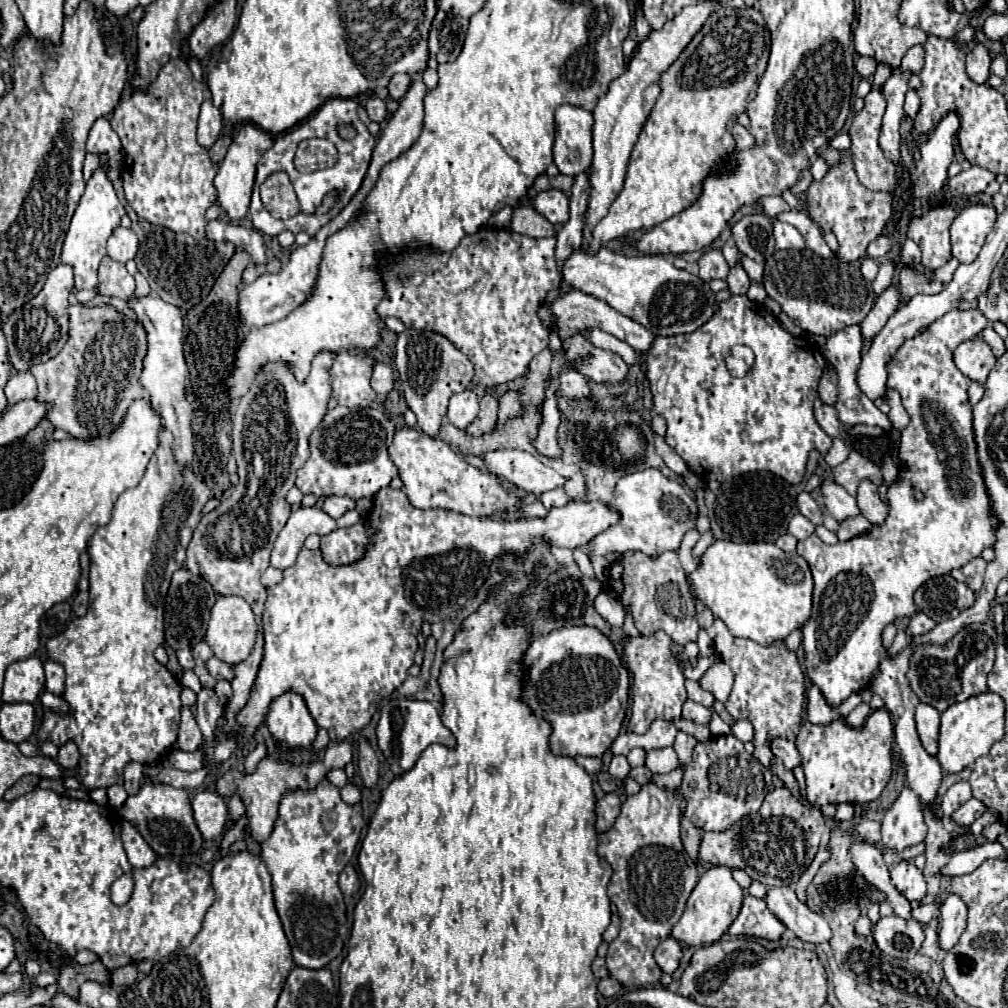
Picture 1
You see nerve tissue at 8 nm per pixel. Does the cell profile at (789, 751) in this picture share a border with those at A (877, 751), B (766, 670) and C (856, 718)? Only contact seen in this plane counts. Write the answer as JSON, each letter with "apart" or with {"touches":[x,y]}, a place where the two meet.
{"A":{"touches":[799,753]},"B":{"touches":[776,738]},"C":"apart"}

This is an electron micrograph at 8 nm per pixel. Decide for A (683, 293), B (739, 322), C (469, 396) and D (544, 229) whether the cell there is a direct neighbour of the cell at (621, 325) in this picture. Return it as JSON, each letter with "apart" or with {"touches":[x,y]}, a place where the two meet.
{"A":{"touches":[615,309]},"B":{"touches":[650,346]},"C":"apart","D":"apart"}

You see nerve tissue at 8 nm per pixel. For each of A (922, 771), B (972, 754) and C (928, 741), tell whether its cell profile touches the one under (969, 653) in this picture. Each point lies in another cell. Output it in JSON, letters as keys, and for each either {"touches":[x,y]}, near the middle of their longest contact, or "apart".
{"A":{"touches":[908,678]},"B":{"touches":[963,700]},"C":{"touches":[931,706]}}

